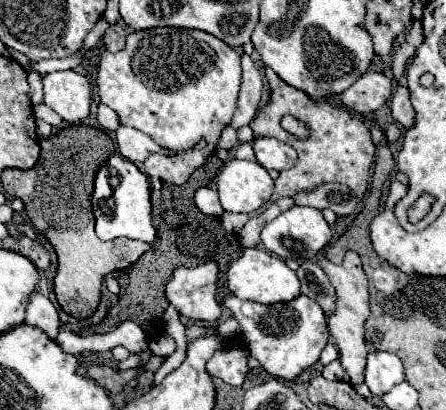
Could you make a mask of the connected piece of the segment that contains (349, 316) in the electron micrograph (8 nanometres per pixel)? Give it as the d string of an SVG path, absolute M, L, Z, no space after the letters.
M349 250L340 265L328 261L328 257L318 257L316 263L322 267L322 271L328 275L330 283L336 289L336 307L334 313L328 317L328 327L334 343L340 349L340 363L348 375L348 381L352 385L364 383L364 369L366 369L366 341L364 341L364 321L370 315L368 309L368 279L362 271L362 263L359 255Z

